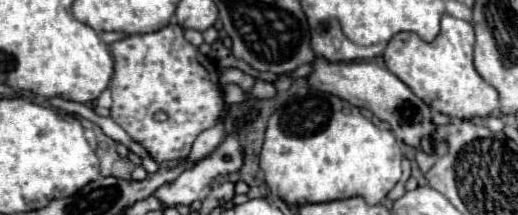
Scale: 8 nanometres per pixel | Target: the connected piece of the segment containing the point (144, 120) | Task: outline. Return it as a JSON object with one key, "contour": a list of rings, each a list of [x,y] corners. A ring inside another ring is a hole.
{"contour":[[[170,24],[158,32],[126,36],[118,42],[112,42],[110,52],[116,60],[116,72],[110,82],[110,92],[112,92],[110,118],[116,124],[120,124],[136,142],[140,142],[156,162],[188,158],[198,134],[216,126],[226,118],[218,70],[210,58],[200,53],[194,44],[190,44],[184,38],[184,30],[180,26]],[[158,110],[164,110],[168,114],[168,122],[154,120],[154,114]]]}

